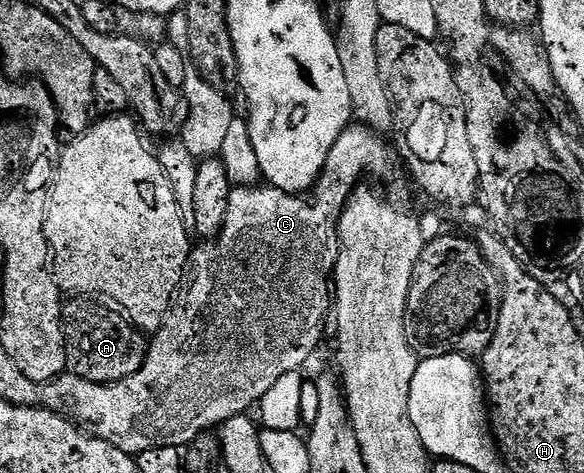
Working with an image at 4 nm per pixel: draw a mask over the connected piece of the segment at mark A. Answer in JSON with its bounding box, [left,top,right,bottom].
[62,298,147,384]

